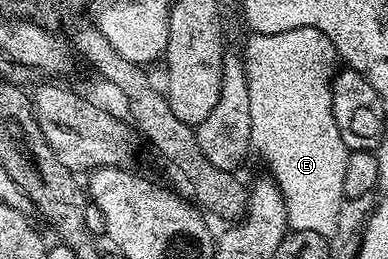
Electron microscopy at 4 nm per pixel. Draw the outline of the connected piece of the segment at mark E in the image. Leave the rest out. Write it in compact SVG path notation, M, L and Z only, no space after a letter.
M311 27L288 29L284 33L268 33L267 35L251 34L249 38L250 40L246 43L246 51L243 50L241 56L248 77L248 109L252 109L251 148L262 154L262 159L266 162L267 169L270 170L267 171L269 178L274 180L284 197L284 205L288 209L288 221L290 222L289 230L320 233L327 237L333 236L333 231L338 227L338 210L341 209L342 202L344 202L344 169L348 154L344 145L344 137L340 137L340 133L334 130L336 117L332 117L332 89L330 85L340 63L338 51L332 45L332 41L328 41L328 37L324 37L324 33L320 33L320 29L312 29Z

